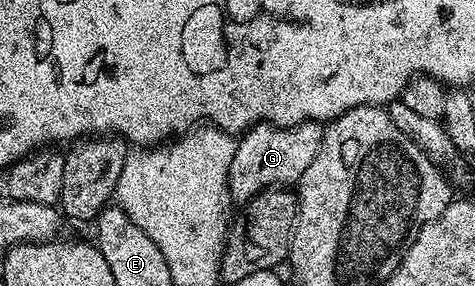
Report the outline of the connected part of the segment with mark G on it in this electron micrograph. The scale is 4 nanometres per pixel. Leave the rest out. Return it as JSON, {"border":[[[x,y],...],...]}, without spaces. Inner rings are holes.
{"border":[[[302,122],[292,127],[278,127],[273,123],[258,123],[243,133],[229,165],[229,197],[245,204],[265,189],[295,185],[312,164],[322,143],[325,129],[321,123]]]}

